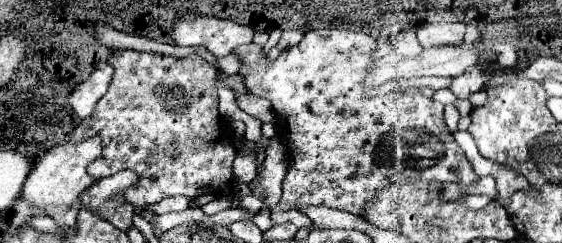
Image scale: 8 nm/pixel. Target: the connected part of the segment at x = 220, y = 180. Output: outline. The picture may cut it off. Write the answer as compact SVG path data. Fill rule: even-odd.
M123 48L109 50L107 62L115 68L109 90L97 102L95 114L83 120L71 134L75 142L95 134L103 138L103 156L89 166L89 174L99 180L125 168L135 170L141 176L141 180L135 188L129 188L125 196L137 208L161 202L163 198L177 194L195 198L207 192L213 194L229 192L231 190L229 182L233 180L233 160L237 152L233 146L231 130L217 112L219 100L215 88L215 74L217 74L215 66L197 54L187 58L171 58L171 56L123 50Z

